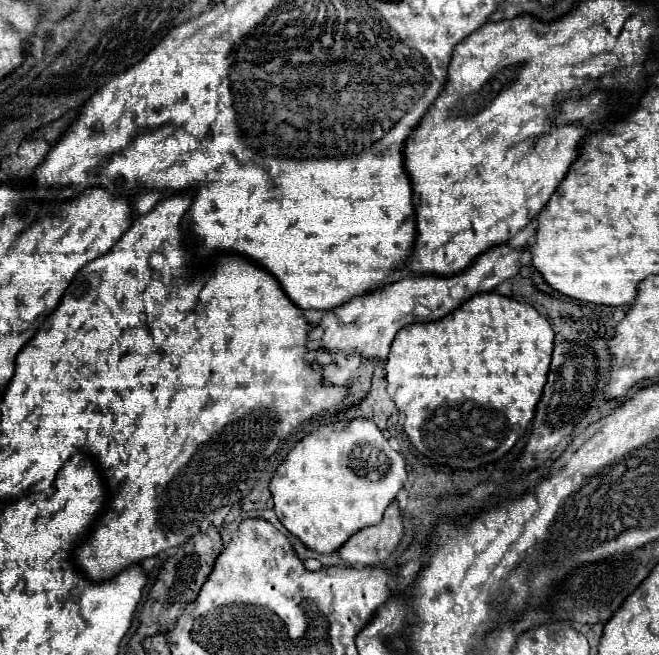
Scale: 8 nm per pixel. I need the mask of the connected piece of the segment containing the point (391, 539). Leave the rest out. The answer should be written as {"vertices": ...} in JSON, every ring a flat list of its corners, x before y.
{"vertices":[[394,500,386,512,380,524,368,526,360,532,356,532,340,550,340,558,348,562,350,566,362,568,362,566,378,566,384,562,392,550,398,546,404,534,402,514,398,508,398,502]]}

